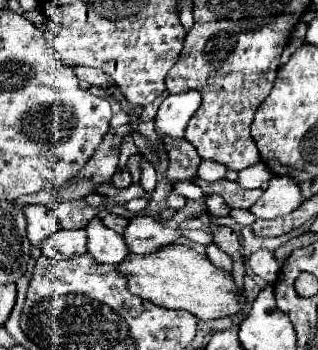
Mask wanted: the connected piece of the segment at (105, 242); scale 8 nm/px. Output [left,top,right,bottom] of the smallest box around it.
[86,216,130,264]

